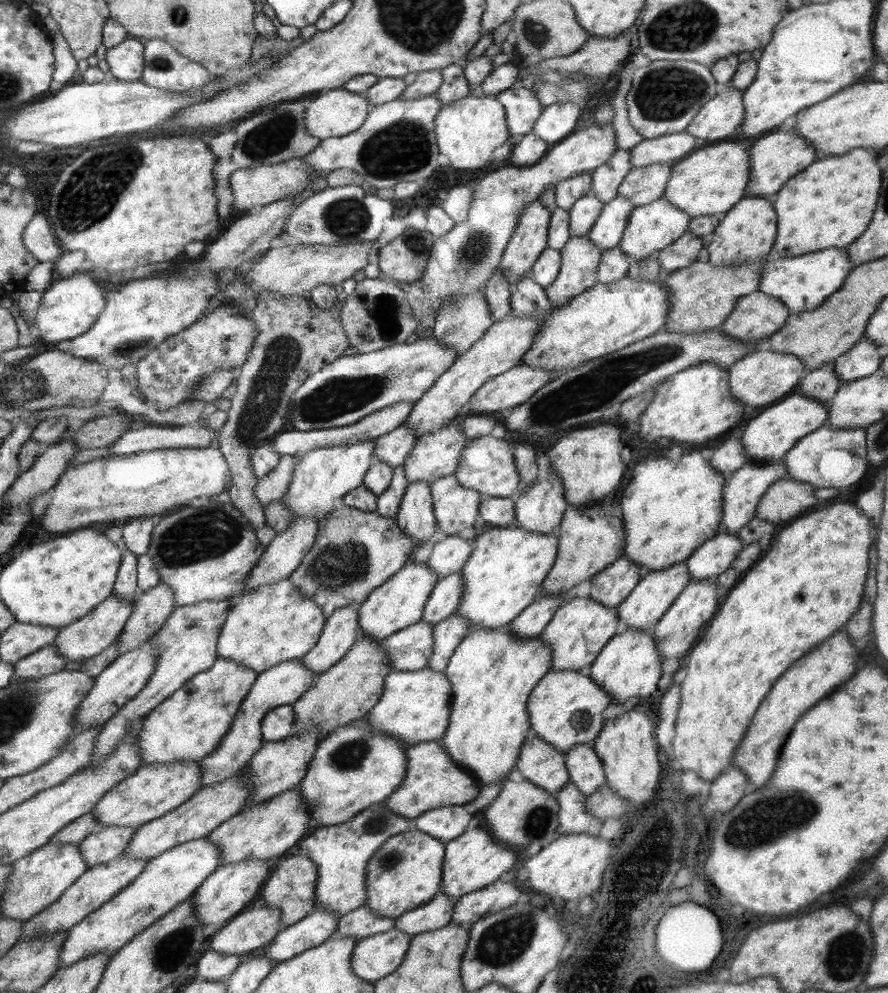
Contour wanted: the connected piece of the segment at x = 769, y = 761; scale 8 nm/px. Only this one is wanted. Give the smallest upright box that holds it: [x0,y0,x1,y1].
[732,632,858,789]

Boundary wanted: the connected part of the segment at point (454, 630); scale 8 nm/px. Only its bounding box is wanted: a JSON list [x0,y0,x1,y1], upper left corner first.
[427,612,470,672]

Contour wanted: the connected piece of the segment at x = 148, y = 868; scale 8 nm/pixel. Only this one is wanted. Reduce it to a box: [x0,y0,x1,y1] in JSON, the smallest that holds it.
[58,836,219,967]

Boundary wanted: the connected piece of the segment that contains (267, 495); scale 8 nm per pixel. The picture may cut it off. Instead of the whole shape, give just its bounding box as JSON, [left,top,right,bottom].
[255,454,300,507]

